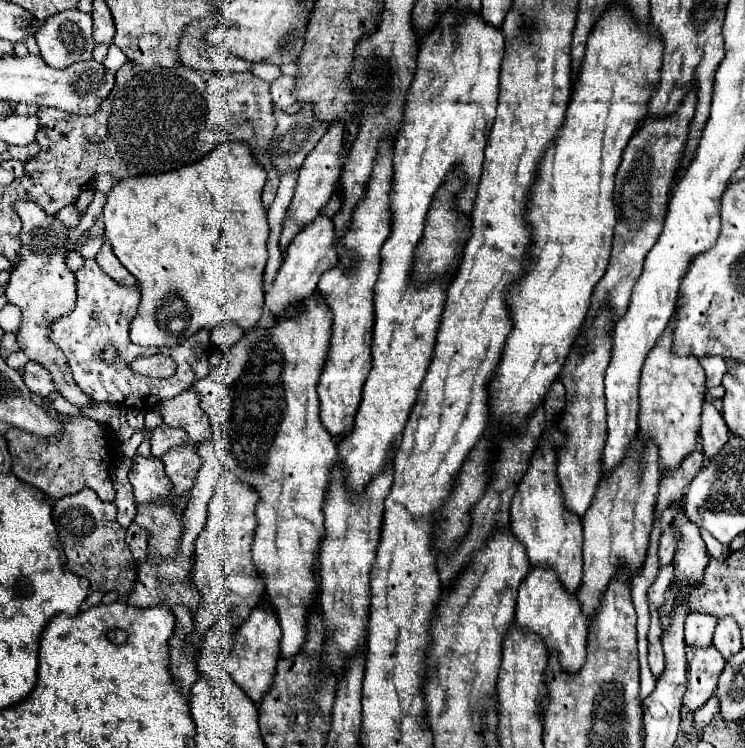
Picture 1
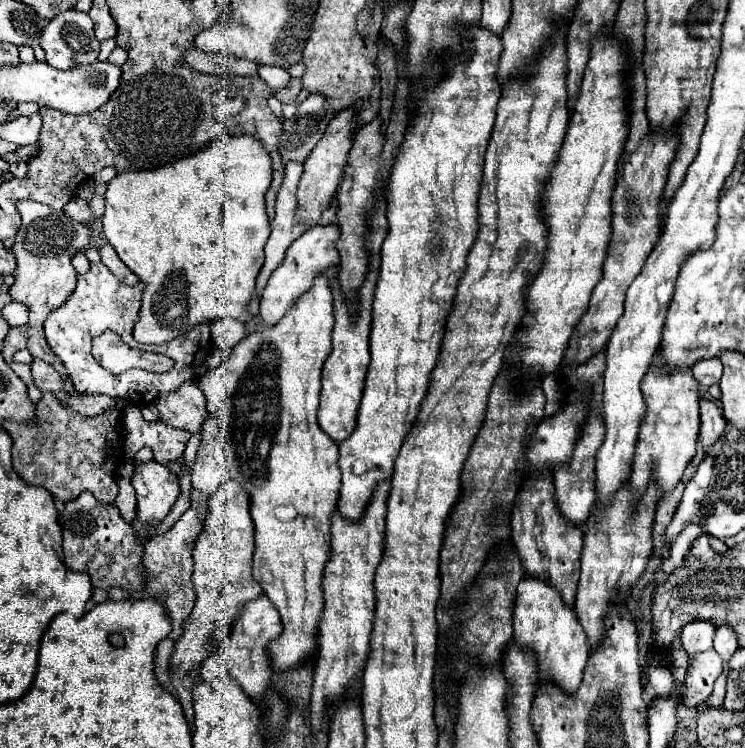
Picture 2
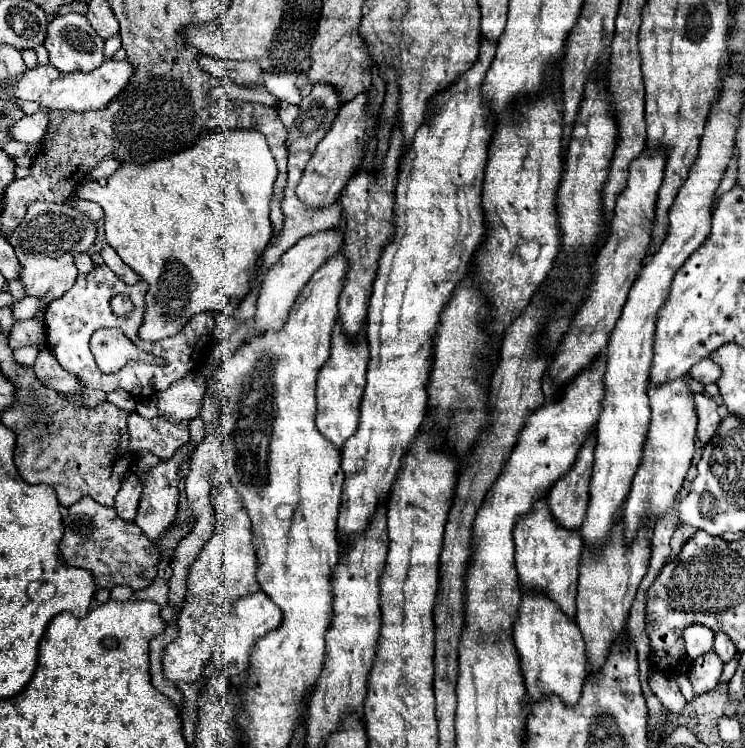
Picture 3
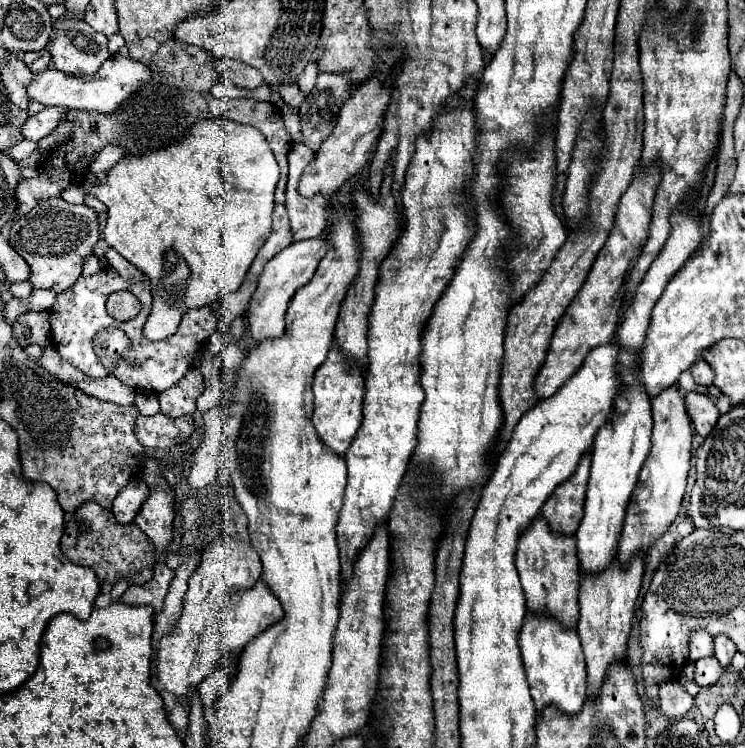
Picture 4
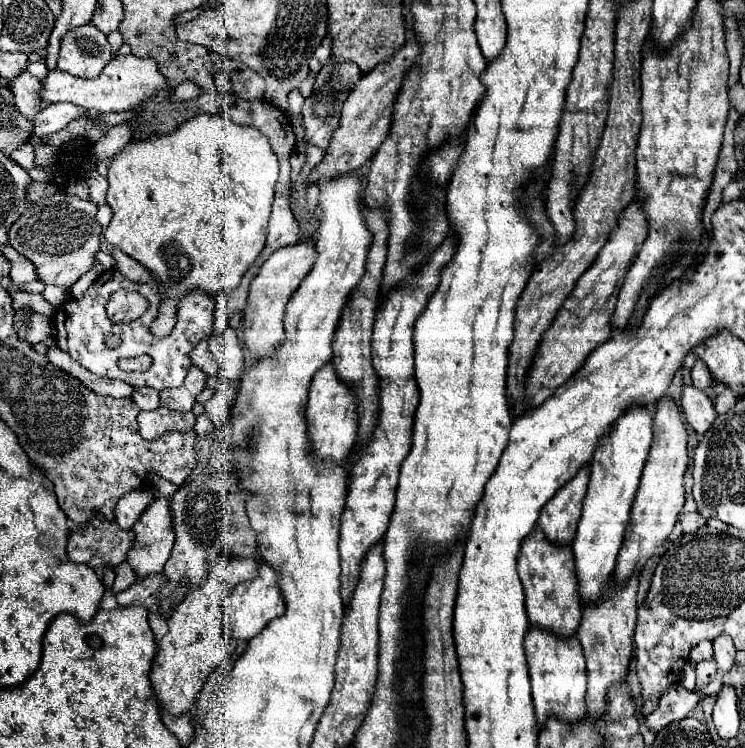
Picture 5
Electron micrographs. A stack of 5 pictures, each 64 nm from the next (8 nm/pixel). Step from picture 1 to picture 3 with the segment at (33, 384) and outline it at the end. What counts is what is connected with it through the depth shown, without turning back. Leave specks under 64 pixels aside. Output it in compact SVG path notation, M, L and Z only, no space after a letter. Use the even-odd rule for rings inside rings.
M44 348L44 354L38 354L34 362L34 374L44 386L62 394L76 394L84 390L80 384L76 384L76 378L72 378L72 374L62 370L62 366L56 362L56 358L52 358L48 348Z

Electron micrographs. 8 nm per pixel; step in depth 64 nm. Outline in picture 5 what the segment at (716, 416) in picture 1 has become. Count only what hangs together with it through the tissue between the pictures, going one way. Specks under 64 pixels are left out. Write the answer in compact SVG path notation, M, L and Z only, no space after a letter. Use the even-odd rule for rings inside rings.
M684 386L682 388L682 400L680 400L682 412L686 422L698 432L706 434L706 430L712 426L716 420L716 410L712 400L708 398L706 392L700 392L694 386Z

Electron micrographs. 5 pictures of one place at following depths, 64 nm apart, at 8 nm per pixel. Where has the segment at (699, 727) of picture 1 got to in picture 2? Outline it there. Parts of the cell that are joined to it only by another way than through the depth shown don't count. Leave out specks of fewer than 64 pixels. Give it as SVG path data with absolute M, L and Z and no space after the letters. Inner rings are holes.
M728 668L718 676L718 680L716 680L716 684L714 684L714 692L712 692L712 696L706 700L710 706L718 706L718 704L722 704L722 700L724 700L724 676L726 676L726 672L728 672Z

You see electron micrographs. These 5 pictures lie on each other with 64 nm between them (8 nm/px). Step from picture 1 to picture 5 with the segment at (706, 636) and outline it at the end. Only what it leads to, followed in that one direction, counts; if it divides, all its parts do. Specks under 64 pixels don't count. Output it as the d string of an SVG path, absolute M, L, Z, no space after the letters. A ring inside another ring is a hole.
M702 640L692 648L690 660L692 662L700 662L700 660L708 660L708 658L712 658L712 642L710 640Z

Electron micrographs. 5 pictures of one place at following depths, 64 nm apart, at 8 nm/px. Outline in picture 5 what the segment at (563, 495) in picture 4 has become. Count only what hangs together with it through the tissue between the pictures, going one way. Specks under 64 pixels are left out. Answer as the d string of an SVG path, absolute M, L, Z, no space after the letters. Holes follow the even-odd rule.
M582 466L580 474L566 482L552 500L546 502L544 510L540 512L538 526L544 530L550 542L554 544L570 544L580 520L582 500L587 492L589 483L588 467Z

